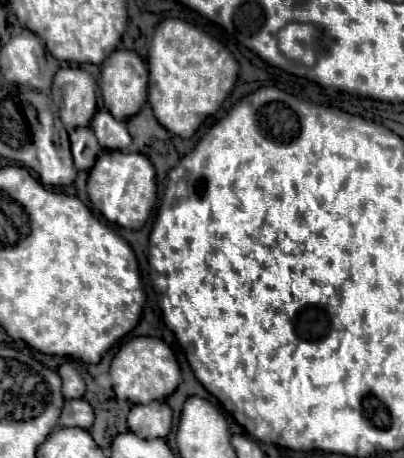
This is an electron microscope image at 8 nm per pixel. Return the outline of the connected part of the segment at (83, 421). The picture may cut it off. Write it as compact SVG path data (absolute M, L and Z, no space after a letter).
M68 399L64 403L62 415L60 415L60 425L62 427L80 427L80 429L90 429L94 423L94 411L88 401L84 399Z

